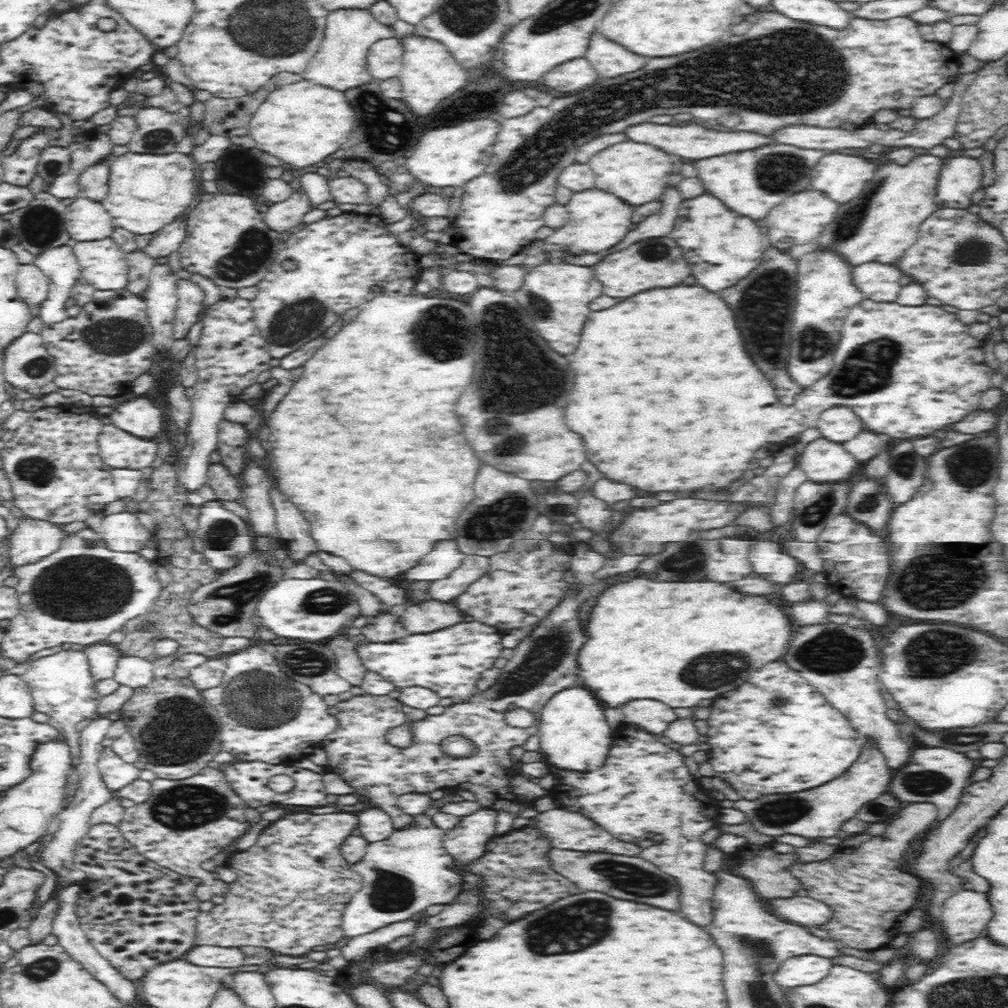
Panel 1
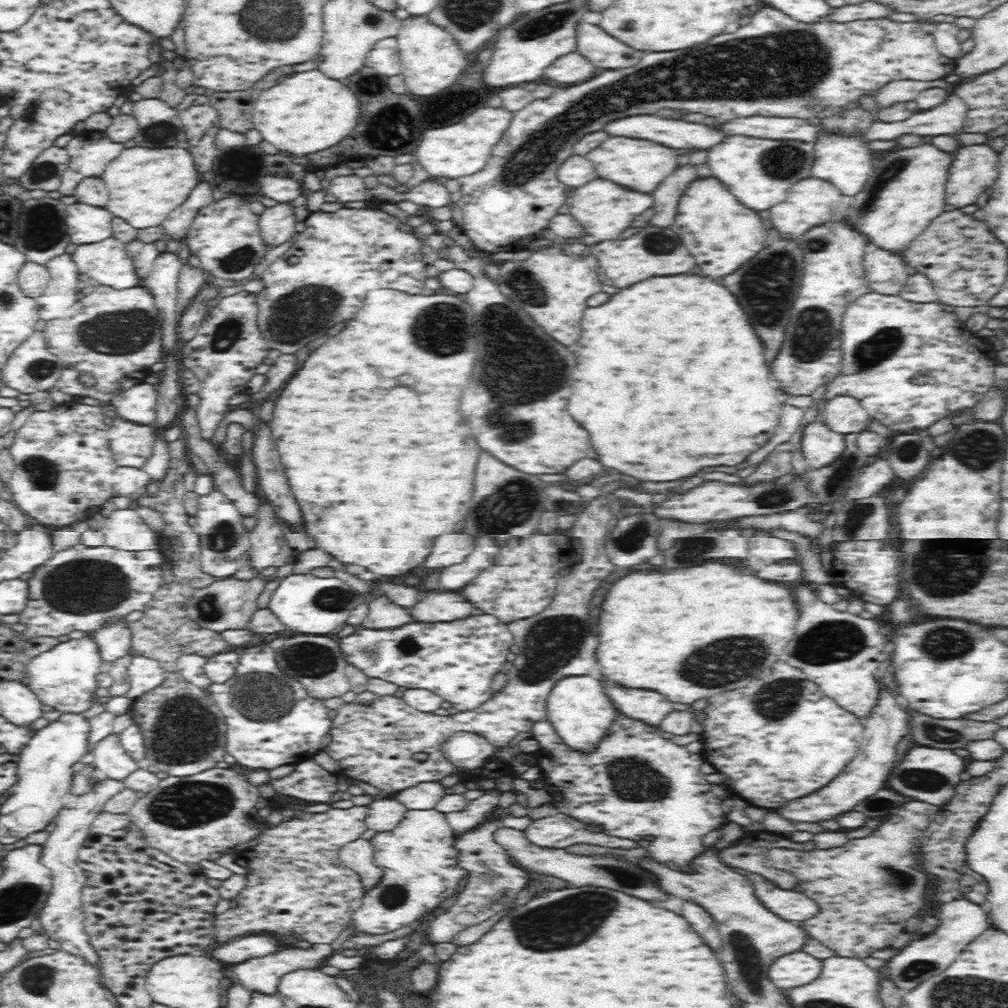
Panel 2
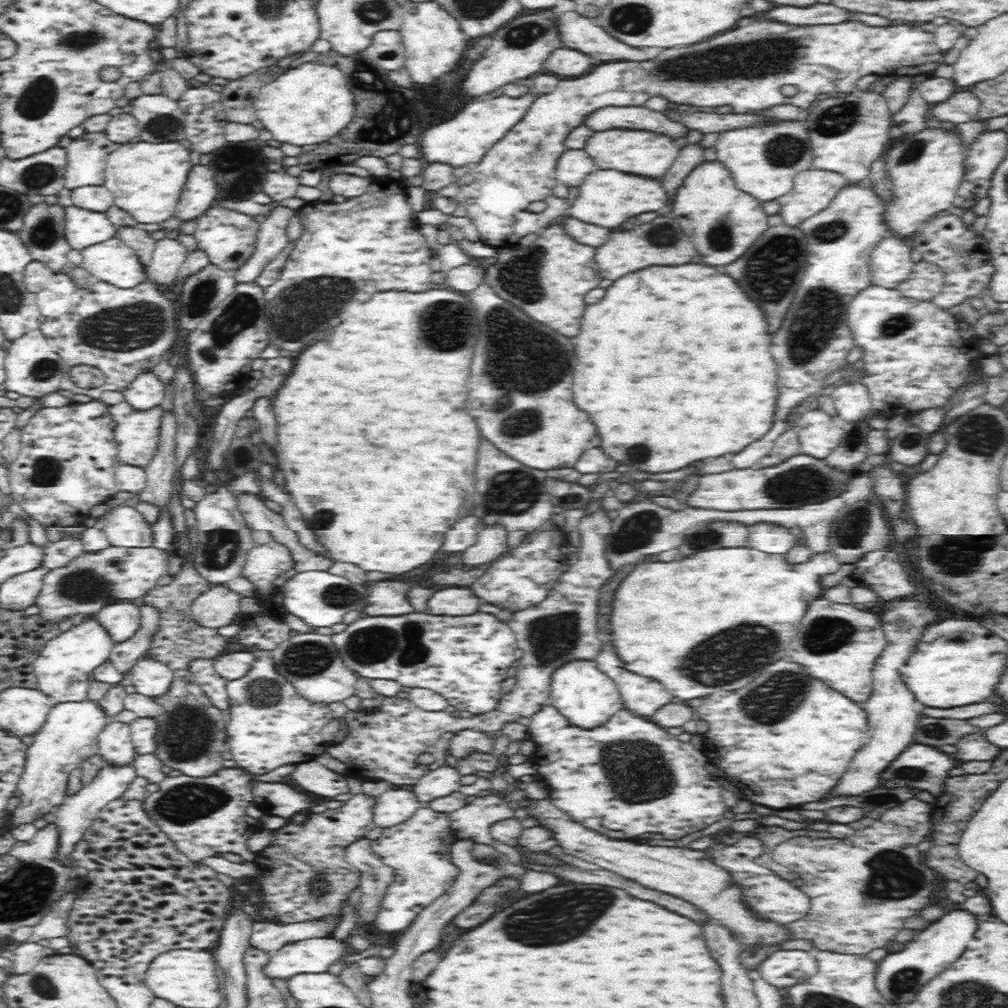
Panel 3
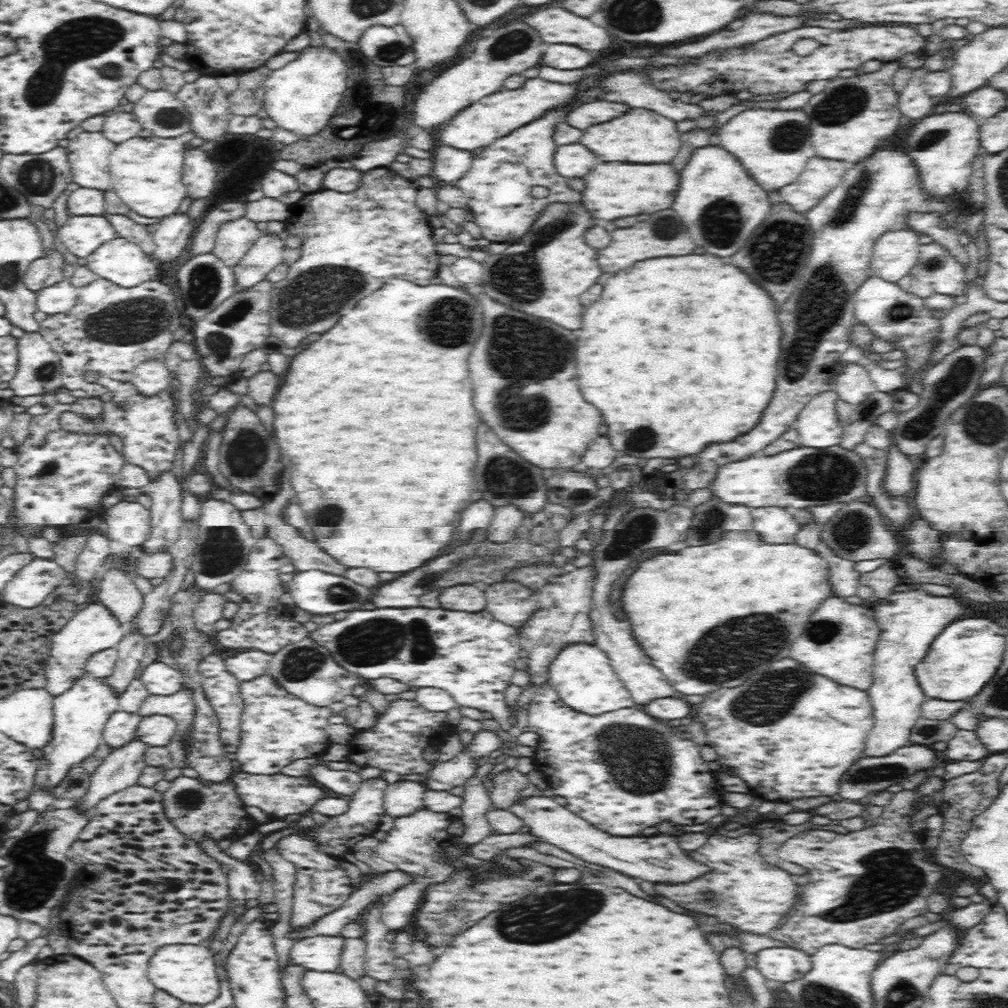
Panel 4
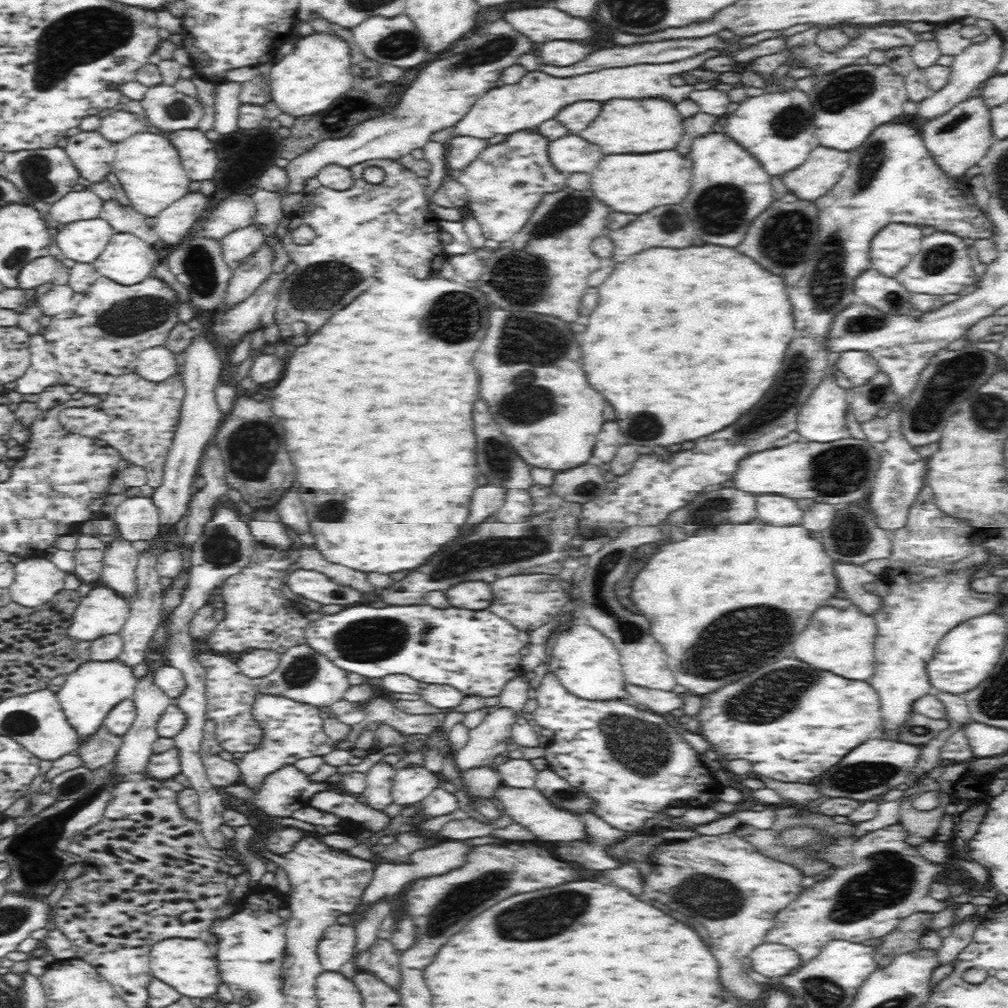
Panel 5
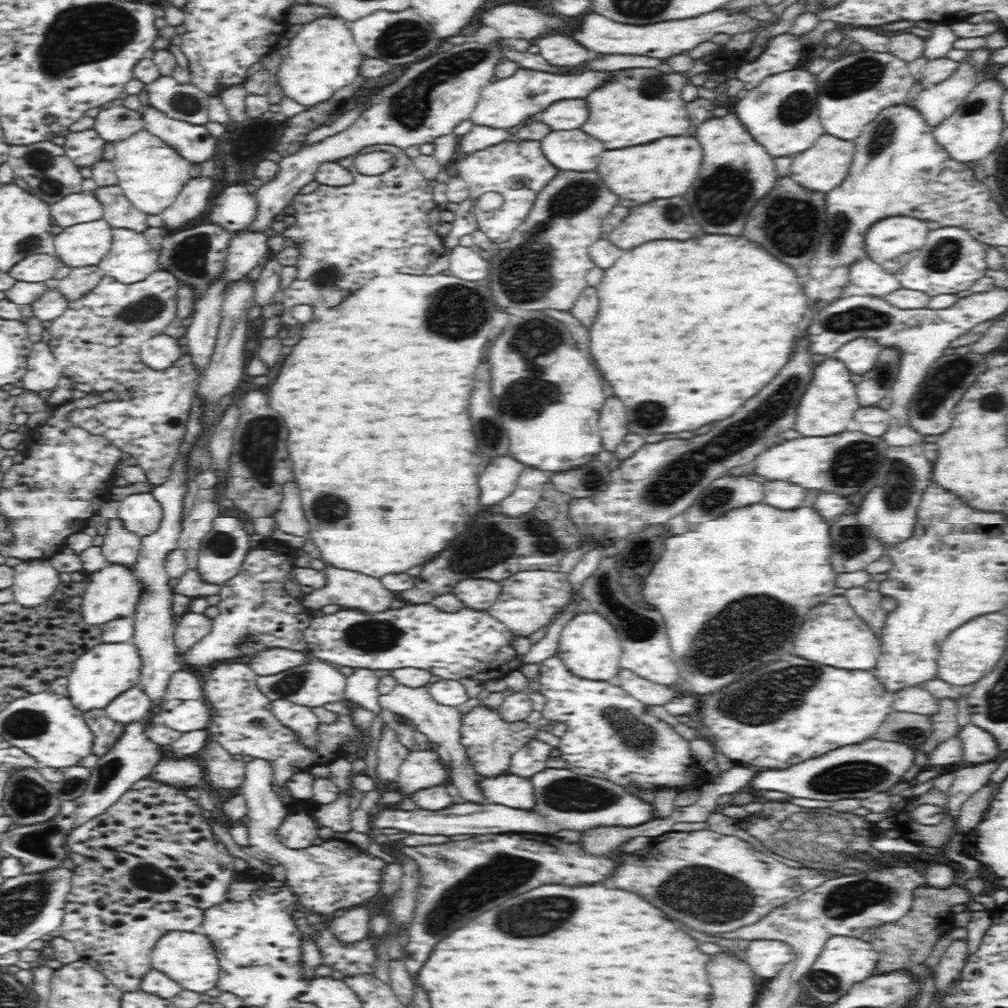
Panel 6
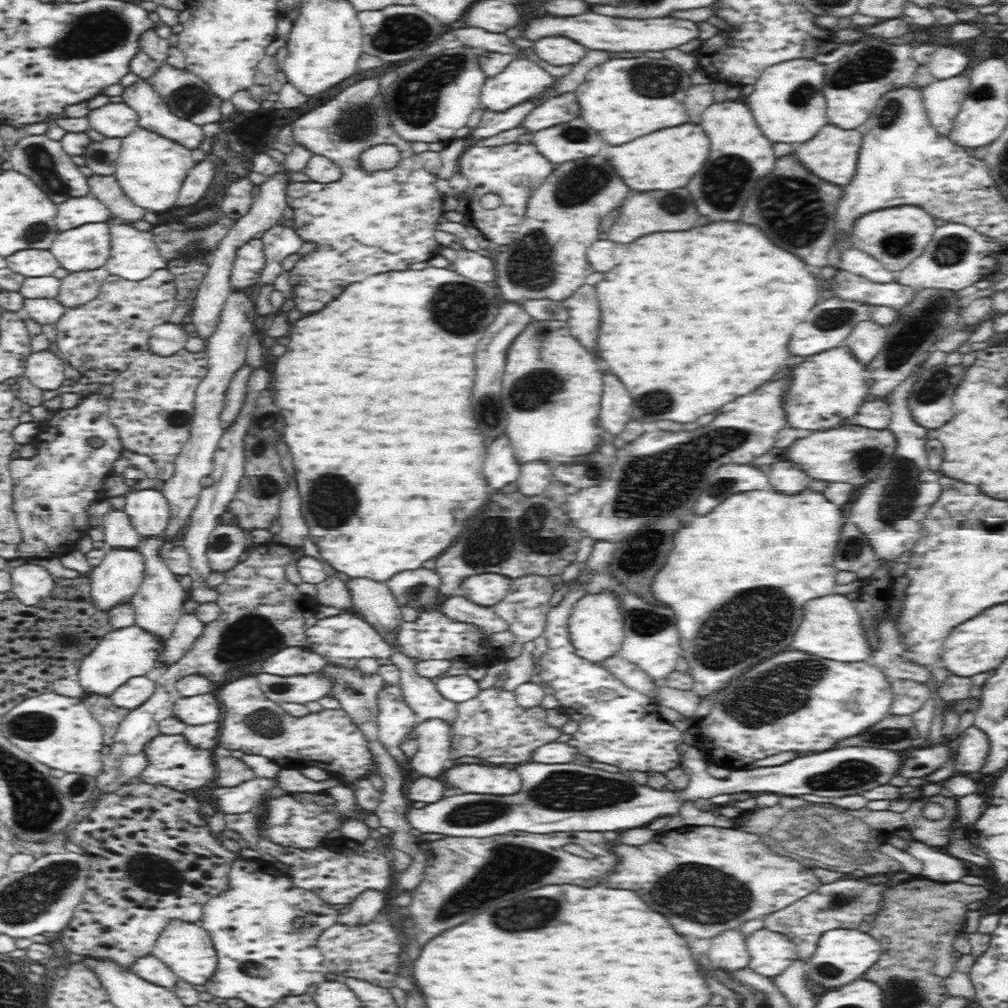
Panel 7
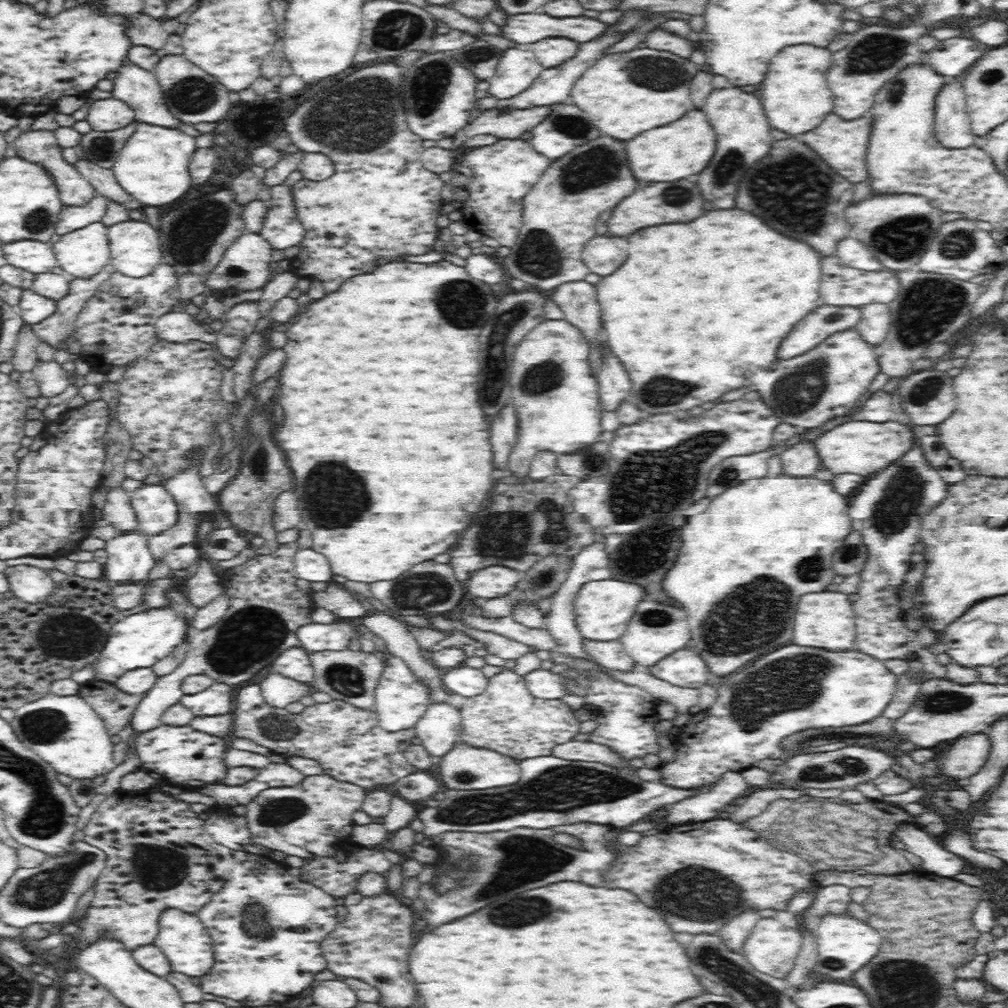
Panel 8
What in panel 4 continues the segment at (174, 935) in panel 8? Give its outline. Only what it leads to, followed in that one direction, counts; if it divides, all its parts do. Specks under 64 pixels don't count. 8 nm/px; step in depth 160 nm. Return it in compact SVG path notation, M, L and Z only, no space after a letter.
M168 945L160 948L149 960L148 978L157 990L167 992L173 998L194 1004L206 1006L218 998L220 981L216 974L216 962L213 953L205 945Z

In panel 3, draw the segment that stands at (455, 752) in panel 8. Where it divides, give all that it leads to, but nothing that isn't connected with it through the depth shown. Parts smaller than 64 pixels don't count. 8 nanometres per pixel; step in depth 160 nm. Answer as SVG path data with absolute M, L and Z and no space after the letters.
M550 799L538 800L527 808L528 816L536 817L538 824L550 827L556 833L556 839L562 850L572 856L577 856L602 866L604 870L612 870L616 874L622 874L626 878L636 880L638 884L668 892L670 896L682 898L690 904L694 904L700 911L710 916L710 919L718 920L718 923L729 930L734 943L744 946L737 954L741 967L748 972L759 970L760 964L774 952L782 950L782 944L792 941L792 931L786 925L774 920L762 919L758 913L748 907L744 901L744 889L740 883L733 880L732 875L715 863L714 857L702 850L682 850L682 848L662 848L662 846L642 846L632 842L616 842L608 840L604 836L598 836L596 832L572 822L569 816L564 816Z

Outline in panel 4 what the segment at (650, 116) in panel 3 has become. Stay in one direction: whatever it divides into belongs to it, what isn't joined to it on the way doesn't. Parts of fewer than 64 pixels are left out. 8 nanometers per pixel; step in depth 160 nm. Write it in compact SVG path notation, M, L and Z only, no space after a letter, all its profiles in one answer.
M602 99L582 104L580 108L572 110L563 122L584 131L596 124L604 124L604 122L610 122L614 118L620 118L628 112L632 112L632 107L628 104Z

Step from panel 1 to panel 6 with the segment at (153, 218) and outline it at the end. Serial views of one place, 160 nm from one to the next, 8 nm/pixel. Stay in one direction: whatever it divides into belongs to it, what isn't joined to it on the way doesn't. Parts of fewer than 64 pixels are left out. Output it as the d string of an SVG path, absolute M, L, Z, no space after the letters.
M146 129L114 143L118 186L132 205L144 215L160 215L190 180L190 164L161 138Z

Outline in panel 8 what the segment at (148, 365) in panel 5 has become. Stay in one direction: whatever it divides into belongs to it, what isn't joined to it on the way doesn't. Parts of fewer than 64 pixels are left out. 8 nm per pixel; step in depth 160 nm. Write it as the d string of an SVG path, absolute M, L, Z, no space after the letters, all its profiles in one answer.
M177 310L164 315L155 322L155 334L159 339L168 344L200 340L208 343L213 350L217 350L216 334L210 334L202 329L195 316Z

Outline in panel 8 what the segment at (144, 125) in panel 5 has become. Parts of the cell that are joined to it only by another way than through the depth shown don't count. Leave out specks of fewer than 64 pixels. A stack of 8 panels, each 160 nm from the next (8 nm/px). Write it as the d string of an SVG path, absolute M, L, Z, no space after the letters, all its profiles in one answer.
M114 97L98 99L90 104L86 120L94 131L112 132L135 122L135 112Z

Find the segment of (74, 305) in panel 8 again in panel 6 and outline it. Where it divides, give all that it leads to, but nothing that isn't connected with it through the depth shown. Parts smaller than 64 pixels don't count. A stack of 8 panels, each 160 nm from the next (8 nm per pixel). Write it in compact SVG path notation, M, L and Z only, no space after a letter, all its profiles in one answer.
M98 265L72 267L67 276L58 277L58 291L68 300L90 292L105 274Z

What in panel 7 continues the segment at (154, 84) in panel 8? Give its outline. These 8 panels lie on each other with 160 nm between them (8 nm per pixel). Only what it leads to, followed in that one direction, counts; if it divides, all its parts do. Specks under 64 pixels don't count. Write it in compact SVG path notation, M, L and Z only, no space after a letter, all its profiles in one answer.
M138 77L138 82L124 88L121 96L123 102L138 113L140 127L188 150L198 150L204 144L206 134L202 125L176 116L153 91L146 79Z

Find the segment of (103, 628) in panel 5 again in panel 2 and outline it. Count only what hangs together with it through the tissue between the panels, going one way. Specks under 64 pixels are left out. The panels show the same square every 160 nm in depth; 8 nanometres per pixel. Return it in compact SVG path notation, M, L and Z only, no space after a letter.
M92 636L78 639L62 639L55 647L36 656L27 665L24 682L38 698L40 705L54 708L61 714L84 714L97 700L96 676L103 670L98 647Z

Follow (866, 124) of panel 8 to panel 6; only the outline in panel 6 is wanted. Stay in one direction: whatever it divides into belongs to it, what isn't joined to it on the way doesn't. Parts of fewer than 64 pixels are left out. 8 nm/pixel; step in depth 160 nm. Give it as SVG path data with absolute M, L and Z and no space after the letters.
M824 134L816 140L810 150L793 157L792 164L789 167L789 178L795 184L810 190L810 192L820 192L822 194L831 192L834 188L840 186L844 182L844 178L848 176L848 169L850 168L854 151L853 141L838 140L833 136Z

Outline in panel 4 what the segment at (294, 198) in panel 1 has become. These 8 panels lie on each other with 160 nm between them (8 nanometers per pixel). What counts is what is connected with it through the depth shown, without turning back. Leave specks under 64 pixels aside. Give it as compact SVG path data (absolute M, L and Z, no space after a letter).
M269 230L262 232L241 262L231 267L236 279L236 290L241 291L264 282L266 275L284 262L283 253L287 249L285 241L278 234L270 234Z

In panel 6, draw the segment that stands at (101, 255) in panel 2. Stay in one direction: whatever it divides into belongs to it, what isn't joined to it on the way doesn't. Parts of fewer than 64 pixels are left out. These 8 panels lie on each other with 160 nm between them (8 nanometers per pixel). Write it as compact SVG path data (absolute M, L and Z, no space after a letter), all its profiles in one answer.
M113 228L111 248L97 265L106 276L134 284L160 268L158 252L152 248L143 233Z

